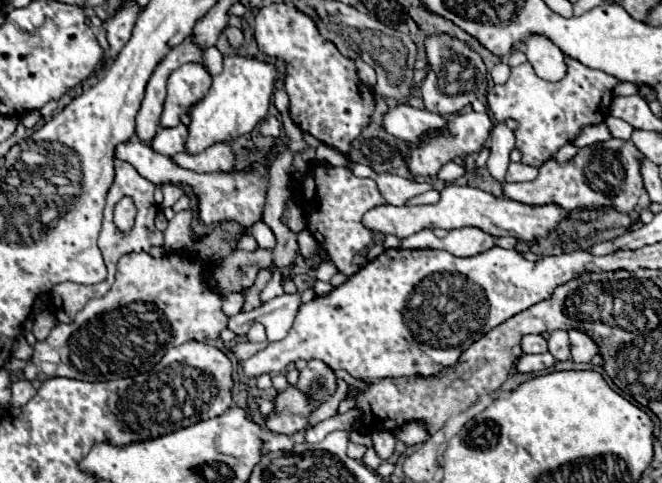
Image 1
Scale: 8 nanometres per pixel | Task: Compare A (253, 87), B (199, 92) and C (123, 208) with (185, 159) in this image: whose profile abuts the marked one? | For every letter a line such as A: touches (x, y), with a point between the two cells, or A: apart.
A: touches (206, 148)
B: apart
C: apart

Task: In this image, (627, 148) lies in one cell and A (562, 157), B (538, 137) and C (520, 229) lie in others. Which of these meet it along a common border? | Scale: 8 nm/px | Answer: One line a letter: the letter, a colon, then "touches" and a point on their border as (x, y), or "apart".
A: touches (568, 161)
B: touches (545, 162)
C: touches (536, 204)

